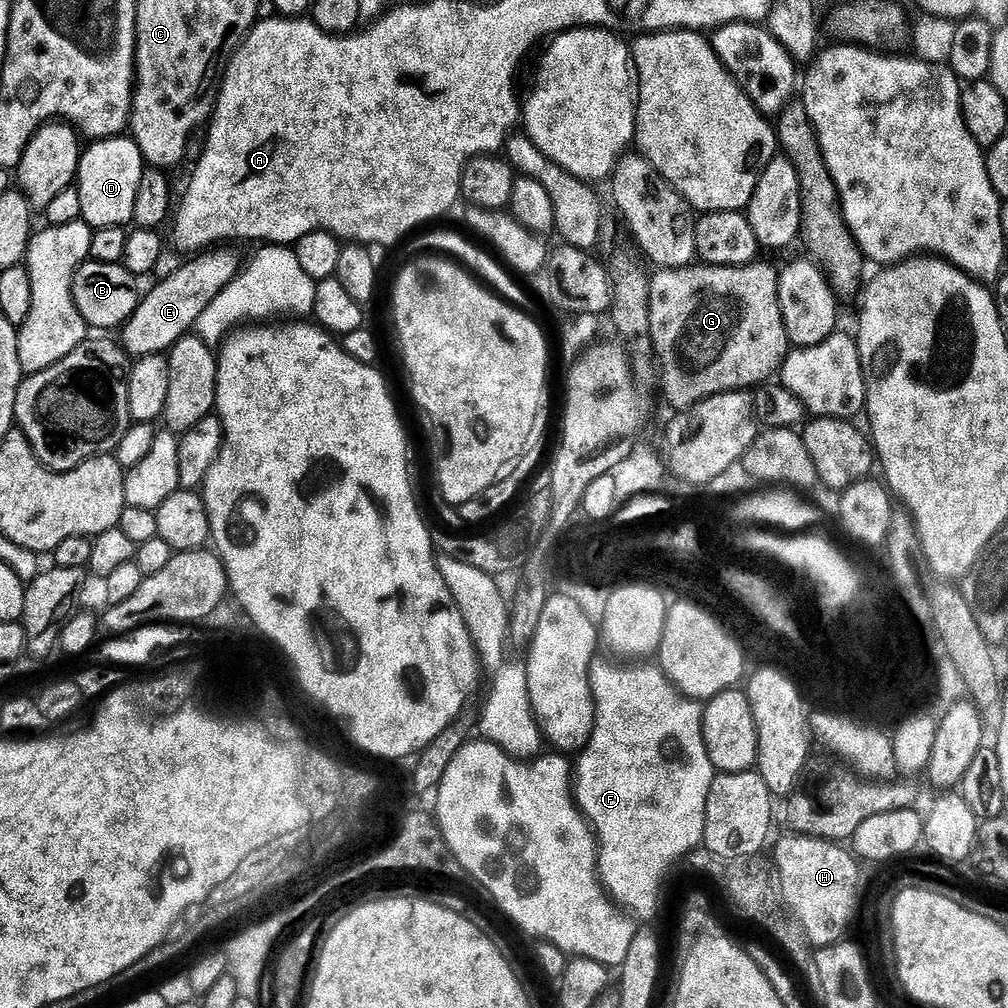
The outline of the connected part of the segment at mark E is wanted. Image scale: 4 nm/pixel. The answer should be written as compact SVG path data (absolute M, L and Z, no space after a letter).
M220 246L215 250L197 255L189 264L184 264L173 276L165 278L161 284L143 293L136 313L123 325L122 347L129 357L158 356L167 353L184 336L195 329L198 314L230 286L230 282L242 271L242 261L232 246Z

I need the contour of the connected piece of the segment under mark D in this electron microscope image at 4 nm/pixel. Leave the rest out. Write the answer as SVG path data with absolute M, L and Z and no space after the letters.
M109 138L89 143L80 157L78 173L84 223L91 224L93 229L127 225L135 214L135 200L145 167L140 147L131 138Z

